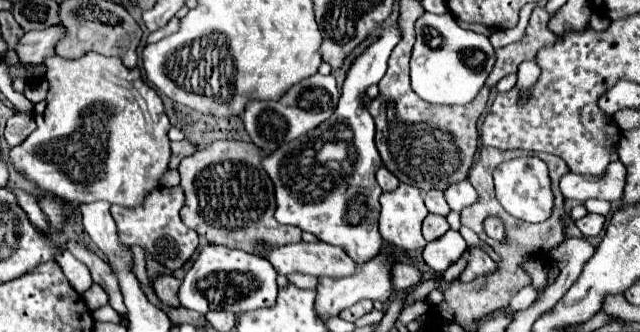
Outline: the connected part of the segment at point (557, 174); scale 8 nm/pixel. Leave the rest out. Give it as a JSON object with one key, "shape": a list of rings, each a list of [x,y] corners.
{"shape":[[[541,152],[538,154],[538,157],[548,164],[548,170],[550,170],[550,174],[554,176],[554,184],[556,184],[556,188],[558,188],[560,178],[562,178],[566,172],[570,172],[570,168],[566,166],[566,162],[564,162],[562,158],[558,158],[556,155]]]}

